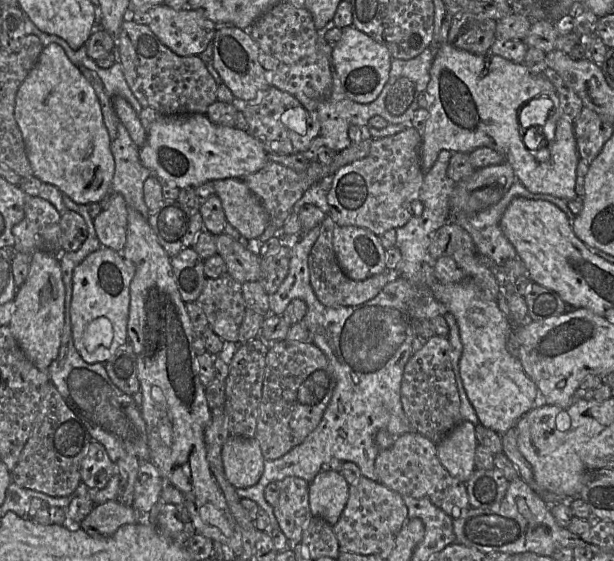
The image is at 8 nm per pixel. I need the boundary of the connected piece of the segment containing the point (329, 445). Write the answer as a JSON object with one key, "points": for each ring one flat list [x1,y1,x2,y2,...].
{"points":[[320,226,315,227,314,229,300,235,299,237,285,237,282,238,283,243,285,243,286,245,290,246,290,262,289,262,289,271,288,274,286,276,286,278,284,279,284,281,282,282,282,284,280,285,280,287,278,288,278,290,274,293,269,295,269,306,270,306,270,311,271,313,274,314,279,314,279,315,283,315,284,311,286,310,286,307,288,306,288,304,296,298,302,299,306,305,307,305,307,312,305,317,303,318,303,322,305,323,305,325,307,326,309,332,310,332,310,341,312,343,314,343,318,348,320,348,324,354,328,357,330,363,333,366,334,369,334,373,335,373,335,377,336,377,336,385,333,391,333,395,327,405,327,408,323,414,323,417,321,419,321,421,319,422,319,424,317,425,317,427,305,438,305,440,300,443,299,445,293,447,288,453,286,453,285,455,283,455,282,457,278,458,278,459,268,459,265,460,264,462,264,471,262,473,262,476,260,478,260,480,258,481,258,483,256,483,255,485,251,486,251,487,247,487,247,488,239,488,237,489,237,494,238,496,243,499,251,499,253,501,255,501,259,507,262,510,265,510,266,513,269,516,269,525,273,528,276,529,280,529,279,527,279,523,275,517,274,514,274,508,273,506,271,506,265,499,265,495,264,495,264,491,265,488,268,484,273,483,273,482,278,482,283,480,286,477,300,477,304,480,306,480,307,482,312,482,313,479,315,478,315,476,322,470,322,465,323,463,326,463,327,461,329,461,332,458,337,458,342,460,343,462,345,461,351,461,354,462,355,464,358,465,358,467,360,468,360,471,362,473,362,476,365,476,368,479,371,479,373,481,379,482,379,477,375,471,375,459,377,457,377,454,379,453,379,449,375,443,375,435,376,433,381,430,381,429,386,429,394,438,399,437,402,434,405,433,411,433,411,432,417,432,415,430,415,428,413,427,413,425,411,424,411,422,409,421,406,413,404,412,403,409,403,405,402,405,402,401,401,401,401,382,402,382,402,377,403,377,403,371,404,371,404,367,406,365,406,363,408,362,408,360,410,359,410,357,412,356,413,349,412,349,412,342,414,340,414,338,418,335,418,324,420,322,421,319,431,319,435,316,444,316,448,322,448,326,449,326,449,333,450,333,450,337,451,337,451,342,452,342,452,352,451,352,451,363,452,363,452,367,453,367,453,371,455,374,455,380,456,380,456,385,458,388,458,392,459,392,459,396,460,396,460,414,461,414,461,418,462,421,470,421,472,422,474,425,479,424,479,419,476,415,476,412,473,408,473,406,471,405,467,393,465,391,465,388,463,386,462,383,462,379,460,376,460,372,459,372,459,360,462,354,462,342,459,336,459,329,458,329,458,325,456,323,455,317,447,311,447,308,445,307,445,305,441,302,439,302,433,295,432,291,430,290,430,288,423,284,423,283,411,283,410,281,399,277,398,275,394,275,394,273,392,273,392,279,385,285,385,287,380,291,380,293,378,293,377,296,375,296,373,299,357,305,357,306,339,306,339,307,329,307,324,305,323,303,321,303,321,301,317,298,311,283,310,283,310,272,309,272,309,266,308,266,308,257,310,254,310,251,314,245,314,243,316,242,318,236,320,233]]}

